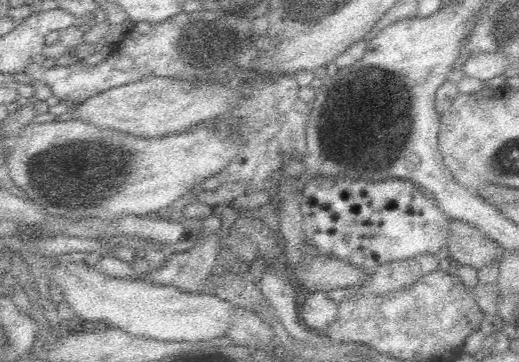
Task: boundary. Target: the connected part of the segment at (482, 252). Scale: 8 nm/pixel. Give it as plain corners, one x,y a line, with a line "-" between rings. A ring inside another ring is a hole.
462,220
449,221
448,243
450,259
458,265
472,266
479,270
492,260
500,261
503,249
475,225

